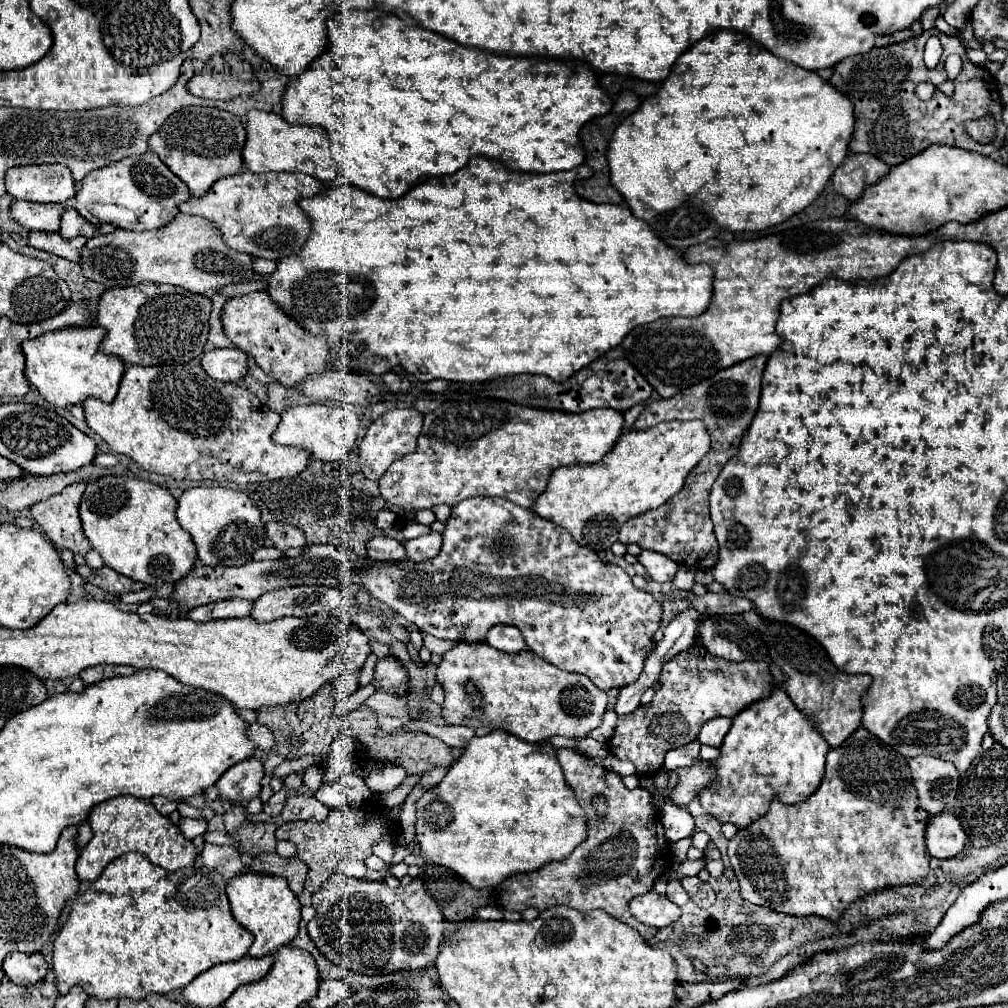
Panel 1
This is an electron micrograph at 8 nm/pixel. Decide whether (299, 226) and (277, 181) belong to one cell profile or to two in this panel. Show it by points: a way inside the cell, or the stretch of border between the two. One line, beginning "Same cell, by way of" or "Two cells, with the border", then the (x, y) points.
Same cell, by way of (285, 203)

